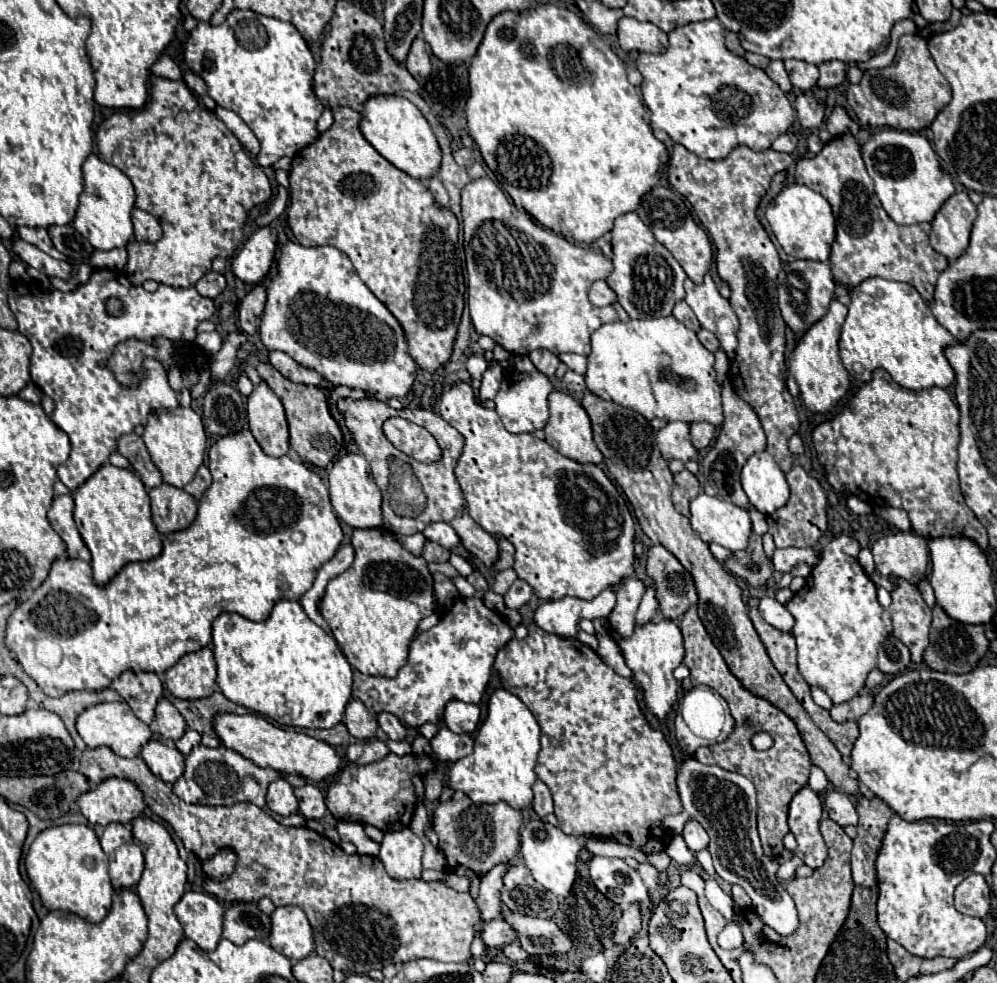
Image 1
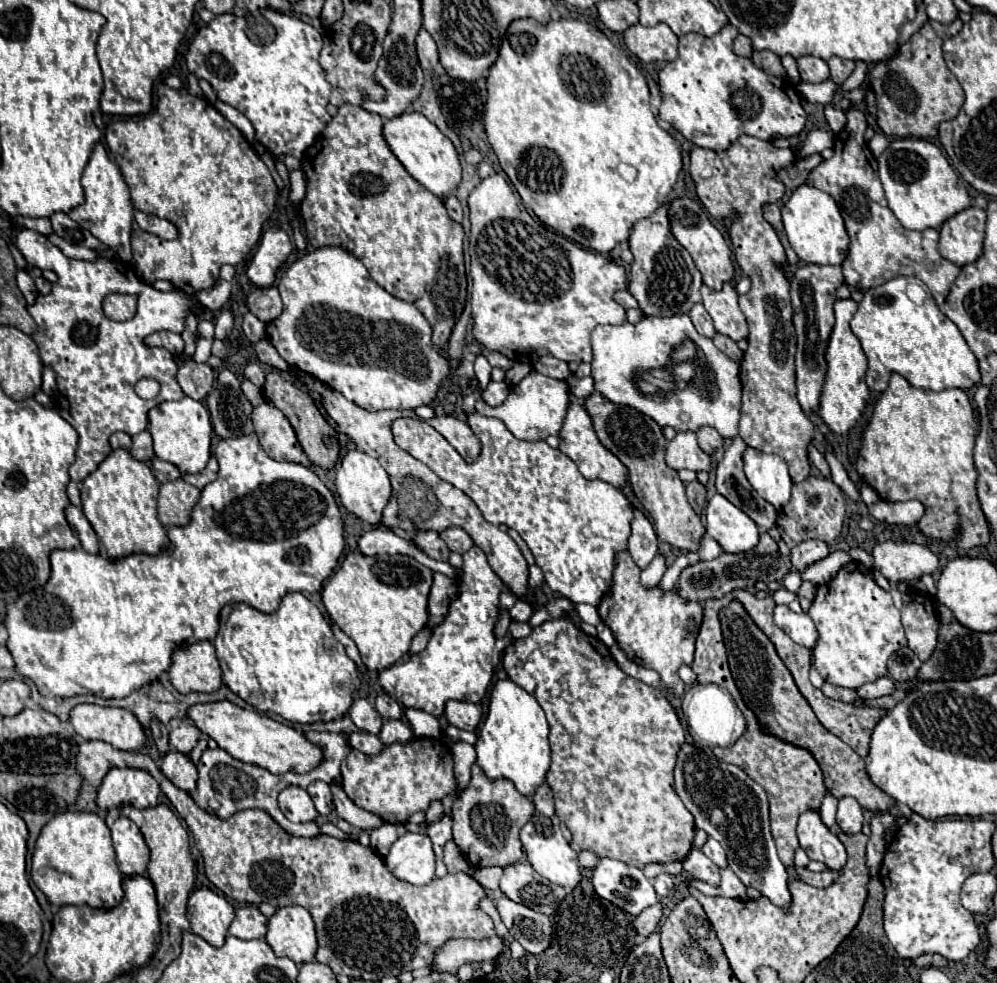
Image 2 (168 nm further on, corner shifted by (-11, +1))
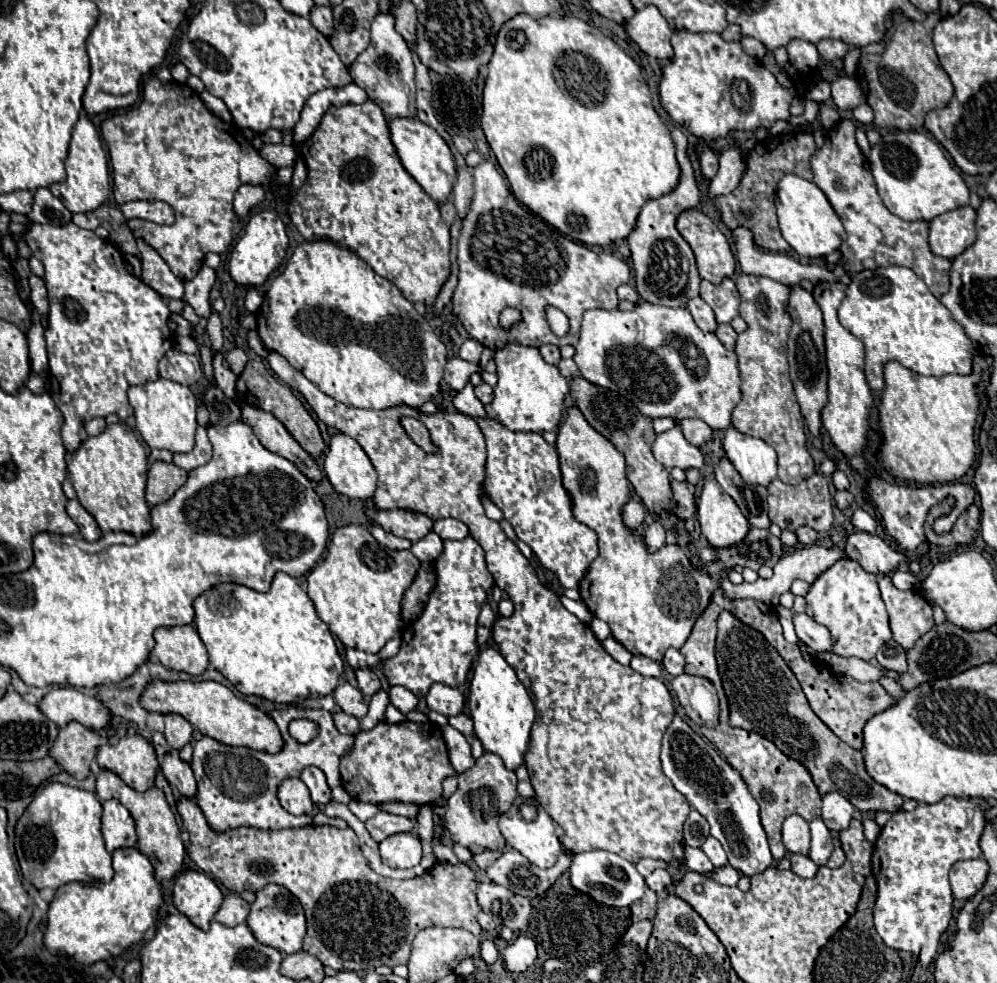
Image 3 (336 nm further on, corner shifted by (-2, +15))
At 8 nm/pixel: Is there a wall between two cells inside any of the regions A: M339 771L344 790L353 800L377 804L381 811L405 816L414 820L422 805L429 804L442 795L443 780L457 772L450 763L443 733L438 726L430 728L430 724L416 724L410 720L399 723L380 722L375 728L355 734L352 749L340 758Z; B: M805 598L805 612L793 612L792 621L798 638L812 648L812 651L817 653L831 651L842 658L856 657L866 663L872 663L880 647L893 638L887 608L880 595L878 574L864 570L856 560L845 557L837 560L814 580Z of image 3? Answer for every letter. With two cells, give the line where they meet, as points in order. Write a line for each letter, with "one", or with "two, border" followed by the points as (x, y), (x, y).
A: two, border (379, 805), (387, 801), (414, 802), (421, 805)
B: two, border (805, 613), (828, 630), (833, 642), (831, 650)

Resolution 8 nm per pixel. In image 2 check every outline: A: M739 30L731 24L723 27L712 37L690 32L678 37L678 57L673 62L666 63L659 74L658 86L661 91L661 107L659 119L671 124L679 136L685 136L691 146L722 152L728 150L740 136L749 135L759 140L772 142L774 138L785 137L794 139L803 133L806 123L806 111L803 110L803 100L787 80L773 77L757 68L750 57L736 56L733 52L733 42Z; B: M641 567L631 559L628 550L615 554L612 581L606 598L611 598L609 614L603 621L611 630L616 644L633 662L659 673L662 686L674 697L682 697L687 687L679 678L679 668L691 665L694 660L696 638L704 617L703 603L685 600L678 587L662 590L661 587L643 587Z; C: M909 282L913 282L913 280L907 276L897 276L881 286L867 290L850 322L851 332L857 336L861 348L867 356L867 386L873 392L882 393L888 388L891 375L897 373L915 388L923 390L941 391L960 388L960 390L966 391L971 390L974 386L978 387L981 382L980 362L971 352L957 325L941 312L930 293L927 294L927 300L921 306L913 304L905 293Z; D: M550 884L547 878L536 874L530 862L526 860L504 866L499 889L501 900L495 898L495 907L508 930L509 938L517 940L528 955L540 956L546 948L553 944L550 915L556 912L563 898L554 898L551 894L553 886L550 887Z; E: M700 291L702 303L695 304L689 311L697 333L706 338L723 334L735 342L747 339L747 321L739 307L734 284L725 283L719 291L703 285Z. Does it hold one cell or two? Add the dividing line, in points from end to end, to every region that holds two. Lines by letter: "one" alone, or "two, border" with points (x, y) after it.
A: one
B: one
C: one
D: two, border (501, 896), (509, 897), (549, 917)
E: two, border (702, 302), (702, 306), (718, 333)

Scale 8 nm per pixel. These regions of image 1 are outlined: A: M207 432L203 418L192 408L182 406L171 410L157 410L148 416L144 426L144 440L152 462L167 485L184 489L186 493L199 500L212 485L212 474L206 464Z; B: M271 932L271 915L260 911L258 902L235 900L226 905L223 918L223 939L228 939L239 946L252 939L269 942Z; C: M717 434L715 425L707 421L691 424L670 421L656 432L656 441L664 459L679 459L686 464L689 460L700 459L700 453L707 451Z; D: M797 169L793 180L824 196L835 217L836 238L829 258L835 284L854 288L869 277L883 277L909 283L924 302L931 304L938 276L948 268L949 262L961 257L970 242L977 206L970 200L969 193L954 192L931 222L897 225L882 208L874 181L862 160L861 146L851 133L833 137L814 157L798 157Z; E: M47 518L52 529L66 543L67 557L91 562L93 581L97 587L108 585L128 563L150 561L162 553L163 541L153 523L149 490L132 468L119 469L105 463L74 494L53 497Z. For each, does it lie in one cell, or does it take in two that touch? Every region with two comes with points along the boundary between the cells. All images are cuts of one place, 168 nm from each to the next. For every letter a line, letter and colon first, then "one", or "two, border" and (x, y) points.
A: two, border (205, 463), (197, 469), (195, 475), (183, 488)
B: one
C: two, border (690, 424), (689, 436), (691, 444), (699, 453)
D: two, border (931, 222), (928, 235), (929, 244), (949, 261)
E: two, border (72, 494), (74, 503), (72, 518), (83, 543), (89, 550), (91, 561)

